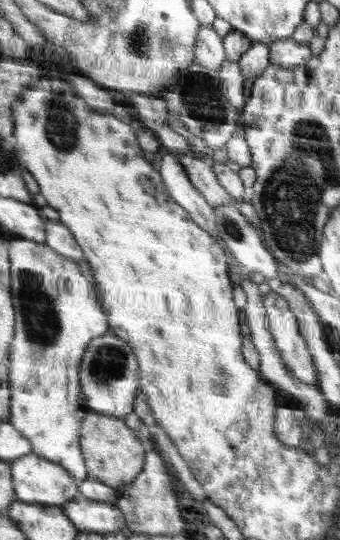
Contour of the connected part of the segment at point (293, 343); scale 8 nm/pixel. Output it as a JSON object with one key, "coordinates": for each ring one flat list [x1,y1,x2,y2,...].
{"coordinates":[[273,292,263,297,263,305,270,333,286,367,296,379,314,384,315,362,290,305,282,296]]}

